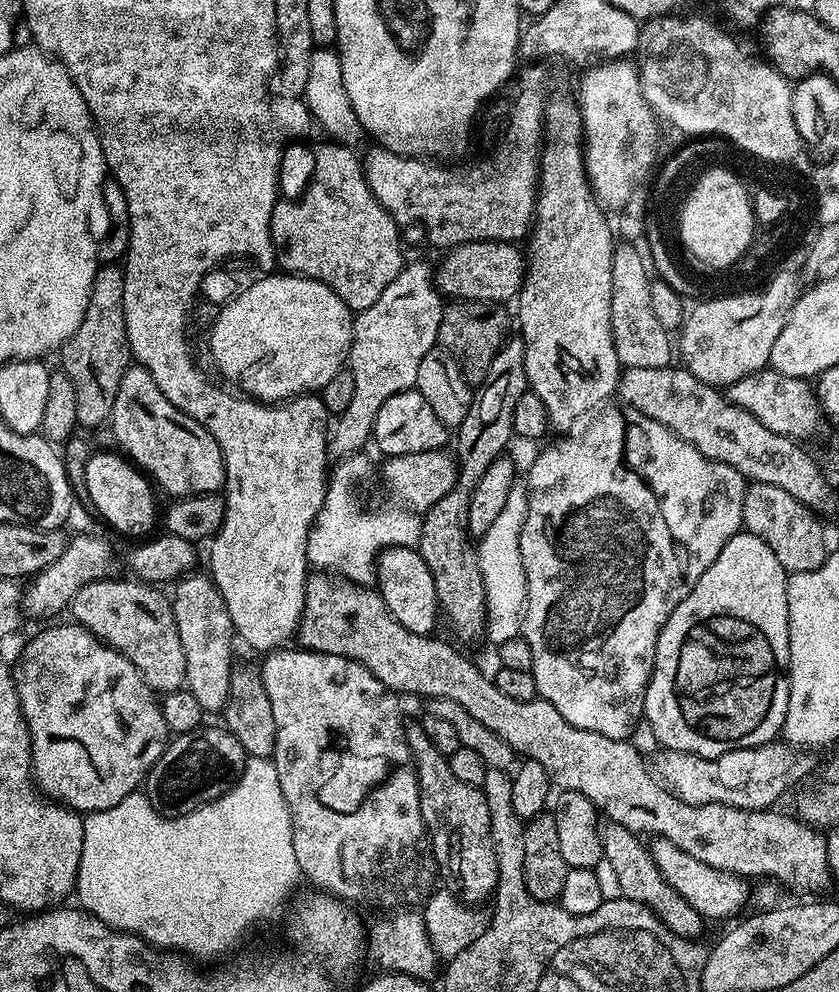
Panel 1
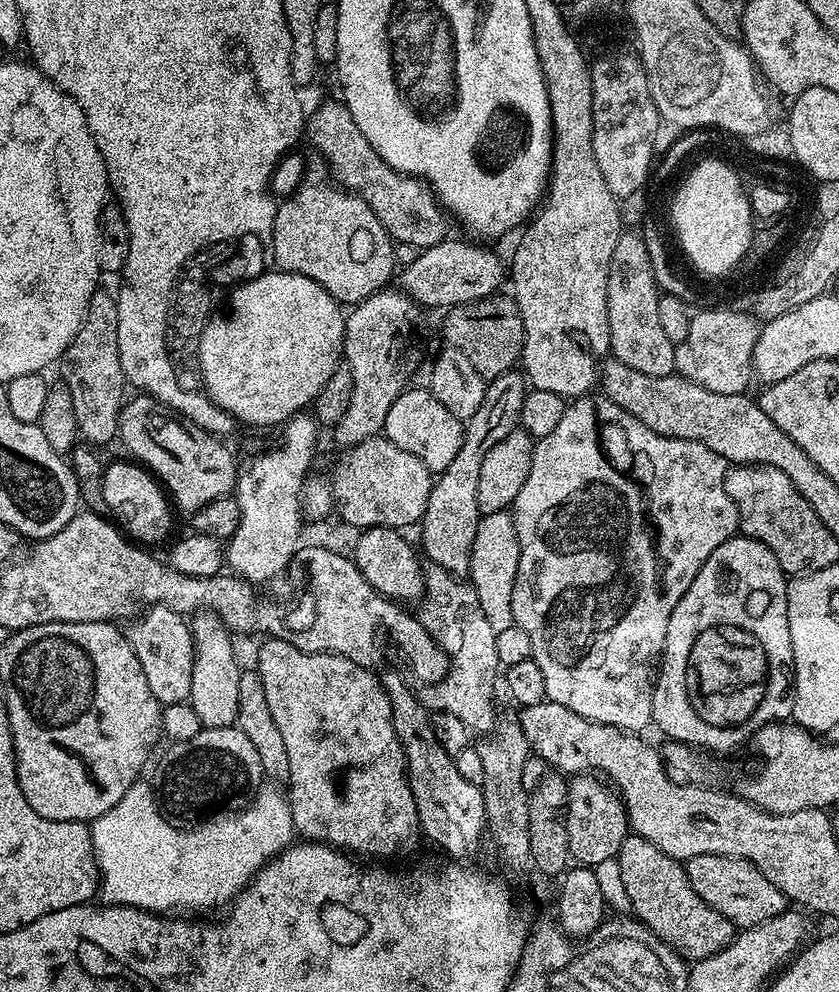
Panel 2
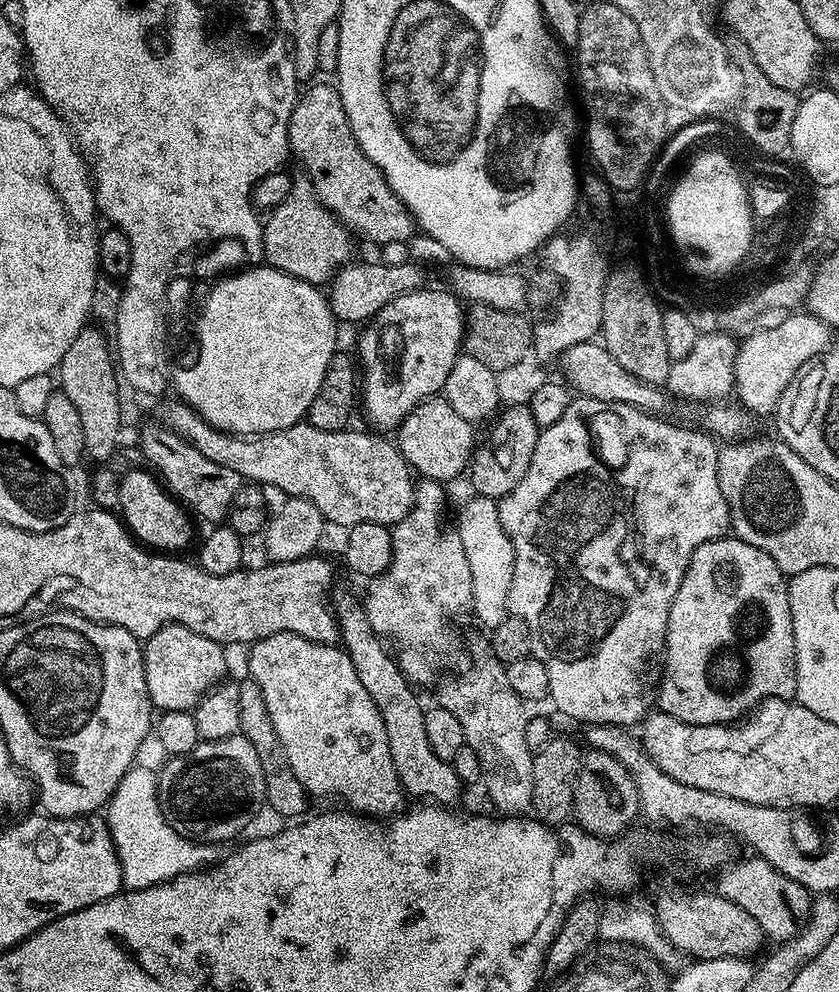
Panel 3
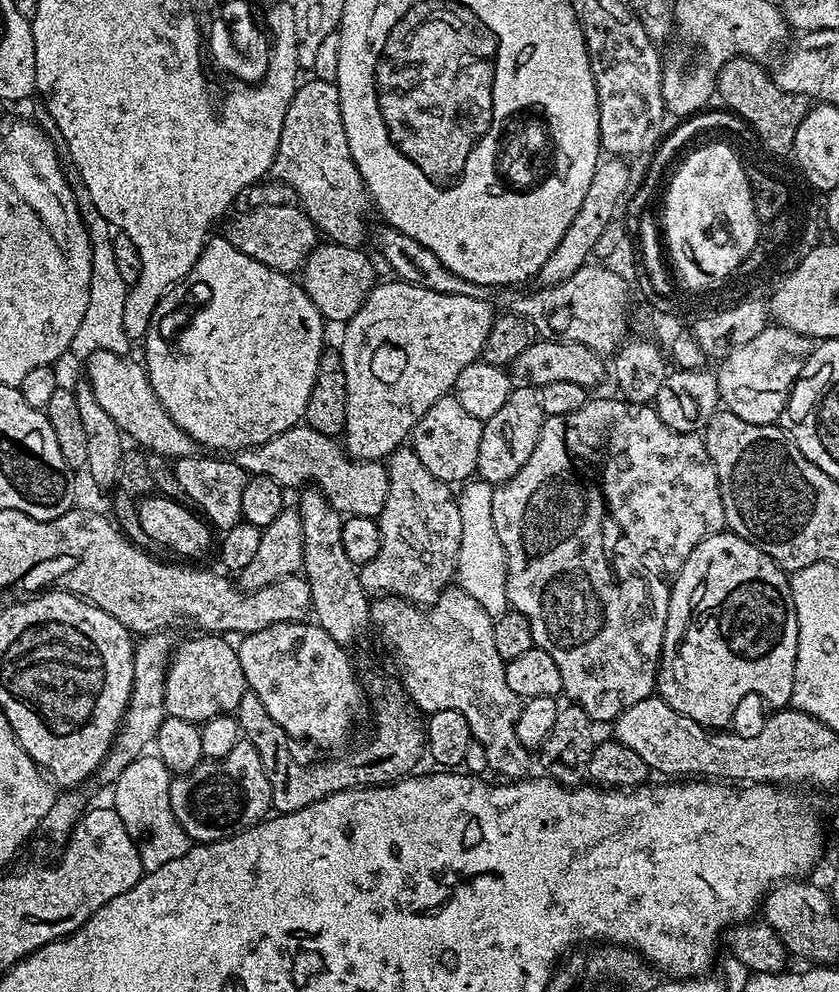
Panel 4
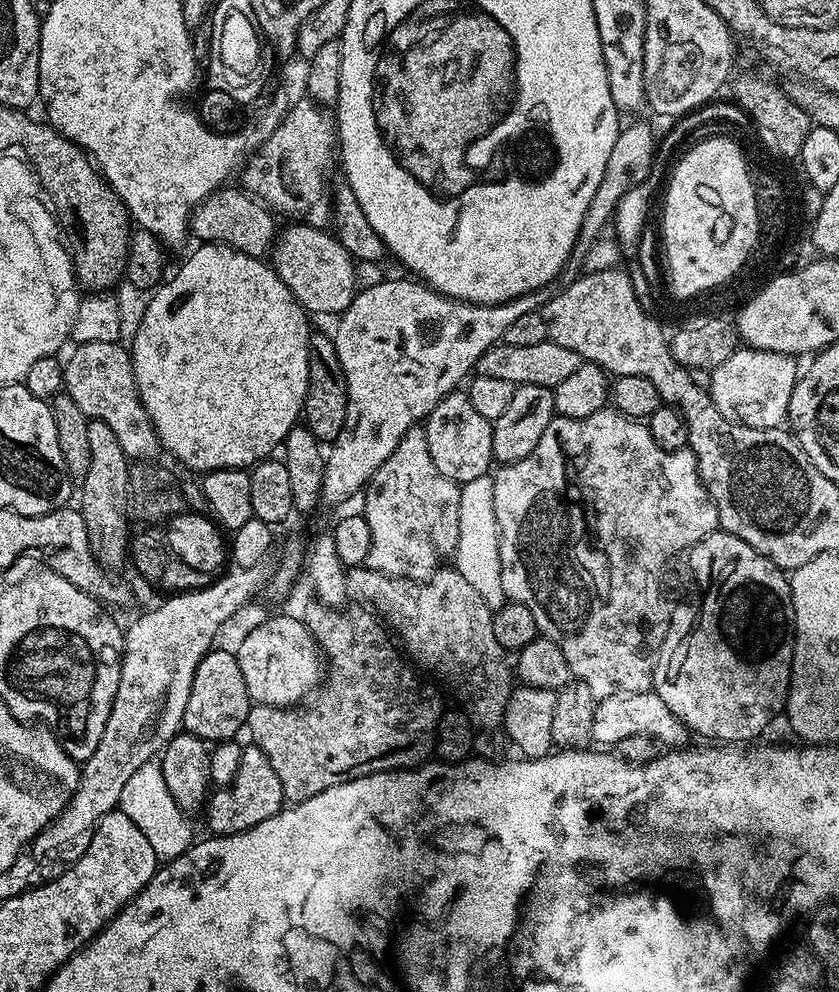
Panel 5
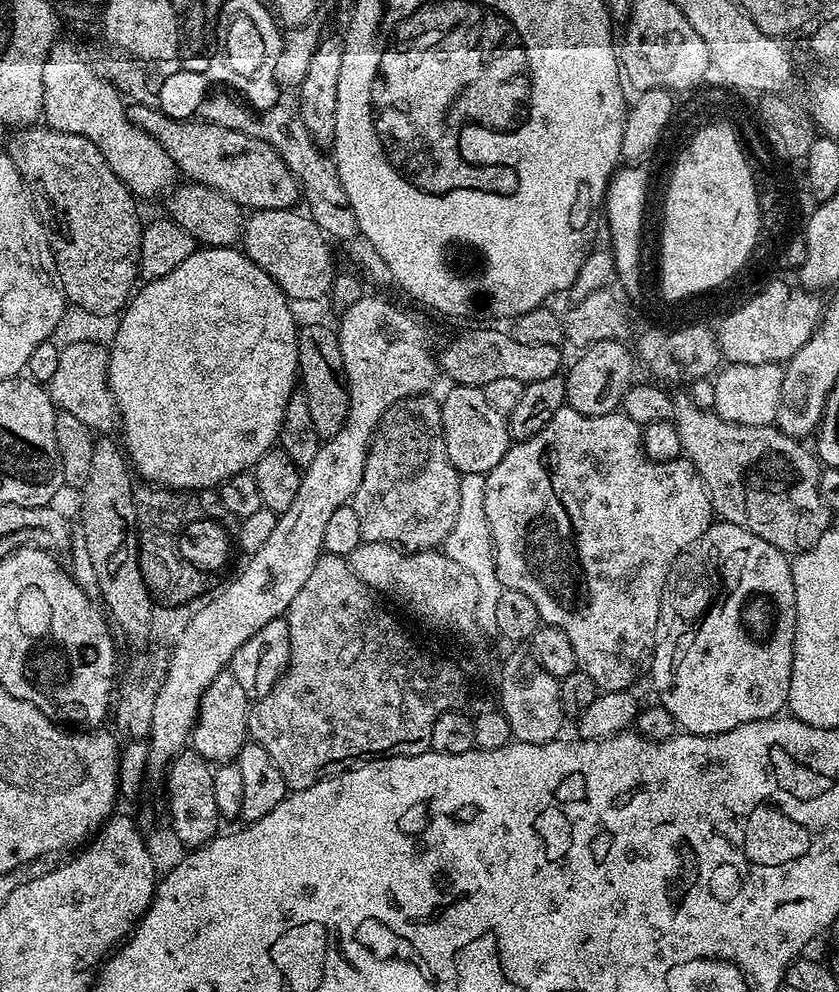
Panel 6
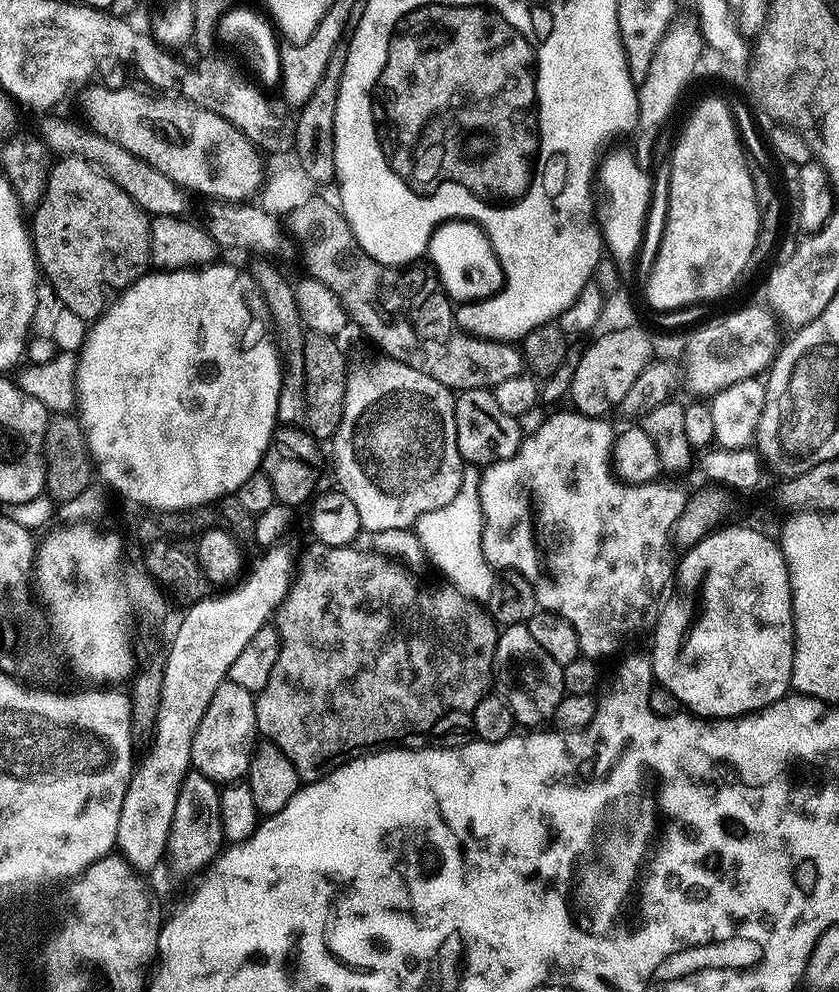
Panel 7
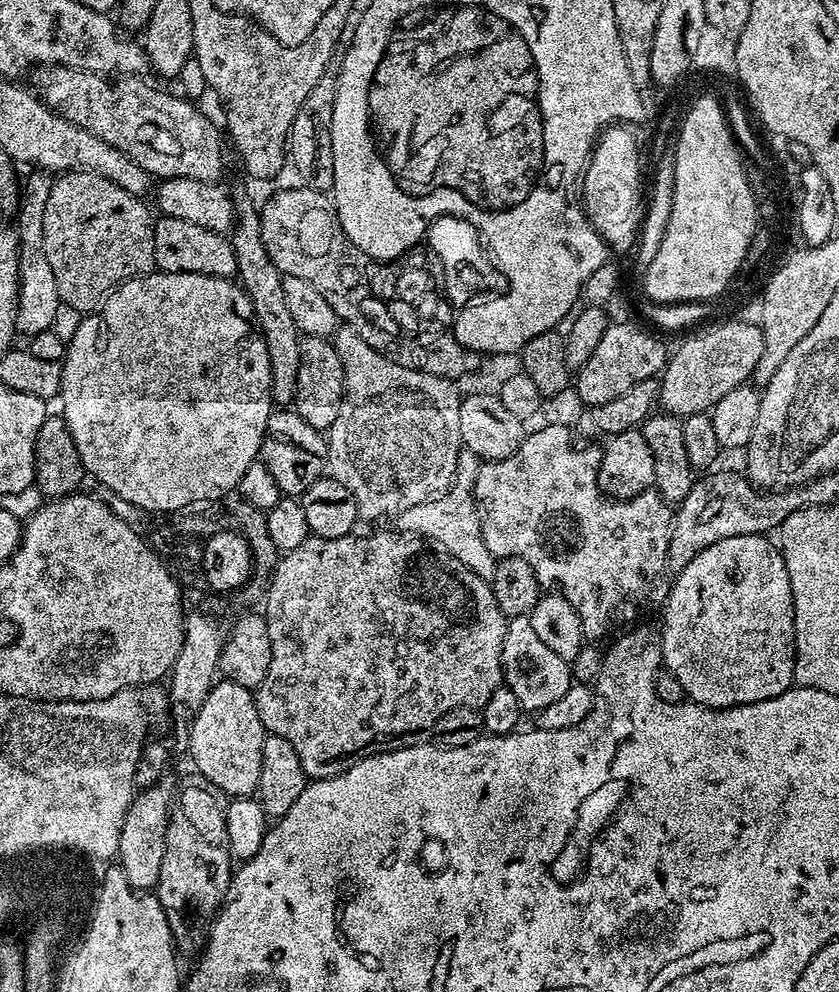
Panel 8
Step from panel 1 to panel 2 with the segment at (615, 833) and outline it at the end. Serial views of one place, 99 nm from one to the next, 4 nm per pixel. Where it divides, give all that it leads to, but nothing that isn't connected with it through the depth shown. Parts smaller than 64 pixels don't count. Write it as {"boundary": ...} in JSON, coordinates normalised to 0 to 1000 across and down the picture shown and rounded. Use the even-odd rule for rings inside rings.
{"boundary":[[[751,841],[741,849],[739,860],[733,867],[741,877],[741,889],[746,892],[749,915],[756,920],[757,926],[766,929],[779,943],[789,946],[789,950],[794,950],[805,960],[809,960],[816,969],[828,970],[846,966],[872,949],[875,933],[870,925],[856,921],[851,913],[837,909],[837,905],[827,901],[827,893],[822,893],[816,872],[799,861],[784,857],[779,849],[770,849],[770,845]]]}

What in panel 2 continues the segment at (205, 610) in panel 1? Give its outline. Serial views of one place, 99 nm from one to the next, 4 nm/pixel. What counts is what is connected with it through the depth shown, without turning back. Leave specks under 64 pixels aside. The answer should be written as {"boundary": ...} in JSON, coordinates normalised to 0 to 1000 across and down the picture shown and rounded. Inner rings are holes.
{"boundary":[[[235,617],[228,622],[226,632],[229,635],[229,650],[234,658],[231,659],[231,671],[229,672],[229,686],[226,688],[226,700],[224,701],[223,709],[229,711],[231,720],[236,720],[236,728],[240,732],[246,734],[275,734],[281,730],[284,724],[284,688],[286,686],[286,679],[288,676],[288,670],[281,666],[281,661],[277,658],[277,645],[278,642],[274,640],[271,631],[267,630],[260,622],[253,617]]]}

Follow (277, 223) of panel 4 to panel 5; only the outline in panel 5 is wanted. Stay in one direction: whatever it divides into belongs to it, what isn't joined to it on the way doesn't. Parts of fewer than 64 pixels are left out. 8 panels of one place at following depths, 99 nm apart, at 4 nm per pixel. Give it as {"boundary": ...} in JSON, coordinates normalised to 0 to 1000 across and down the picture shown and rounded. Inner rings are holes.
{"boundary":[[[268,188],[259,192],[259,194],[251,194],[251,196],[246,199],[241,204],[236,204],[229,211],[229,221],[226,223],[226,234],[231,239],[235,238],[235,243],[246,245],[246,246],[268,246],[272,250],[278,250],[279,252],[284,252],[288,256],[293,256],[294,258],[303,258],[306,260],[315,260],[321,257],[324,253],[324,247],[328,246],[329,240],[331,237],[331,229],[329,230],[329,222],[330,219],[325,217],[323,213],[311,203],[302,200],[297,195],[287,192],[285,189],[277,190],[278,188]]]}

